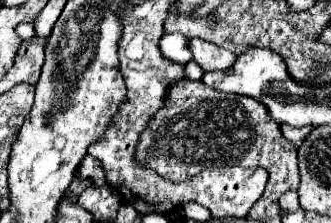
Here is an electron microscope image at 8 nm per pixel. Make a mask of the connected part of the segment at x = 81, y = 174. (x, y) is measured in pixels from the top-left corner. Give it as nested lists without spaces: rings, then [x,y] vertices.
[[[85,155],[79,163],[79,169],[77,169],[77,179],[85,185],[93,185],[93,187],[107,187],[109,181],[105,179],[105,173],[103,173],[103,167],[101,167],[101,161],[93,159],[91,155]]]

